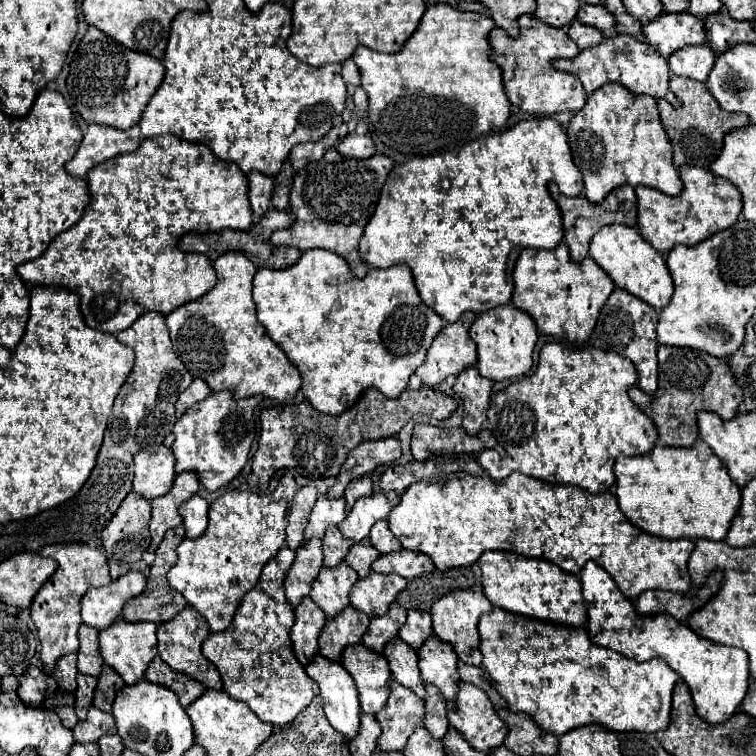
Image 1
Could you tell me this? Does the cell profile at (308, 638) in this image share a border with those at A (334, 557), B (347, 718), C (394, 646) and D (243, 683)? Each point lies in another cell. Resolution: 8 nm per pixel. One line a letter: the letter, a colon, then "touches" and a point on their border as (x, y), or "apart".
A: apart
B: touches (312, 660)
C: apart
D: touches (291, 641)

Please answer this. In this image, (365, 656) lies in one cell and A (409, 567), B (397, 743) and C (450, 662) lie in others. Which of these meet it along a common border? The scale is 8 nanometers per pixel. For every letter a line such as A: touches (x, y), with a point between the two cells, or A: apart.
A: apart
B: touches (386, 699)
C: apart

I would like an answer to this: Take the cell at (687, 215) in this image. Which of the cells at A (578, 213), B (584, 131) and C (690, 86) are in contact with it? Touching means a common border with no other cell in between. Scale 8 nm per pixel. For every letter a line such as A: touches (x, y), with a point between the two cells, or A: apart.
A: touches (638, 205)
B: touches (661, 190)
C: touches (694, 166)

